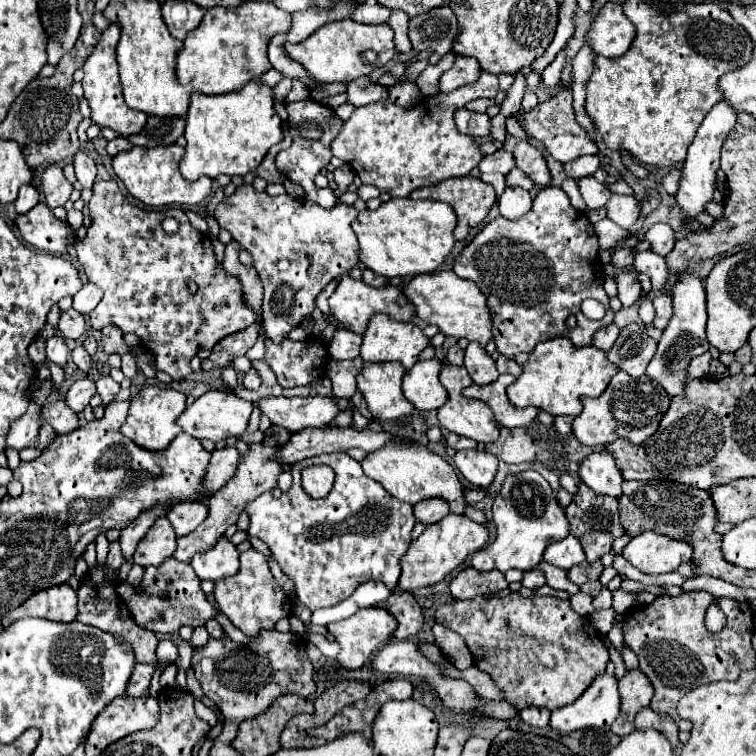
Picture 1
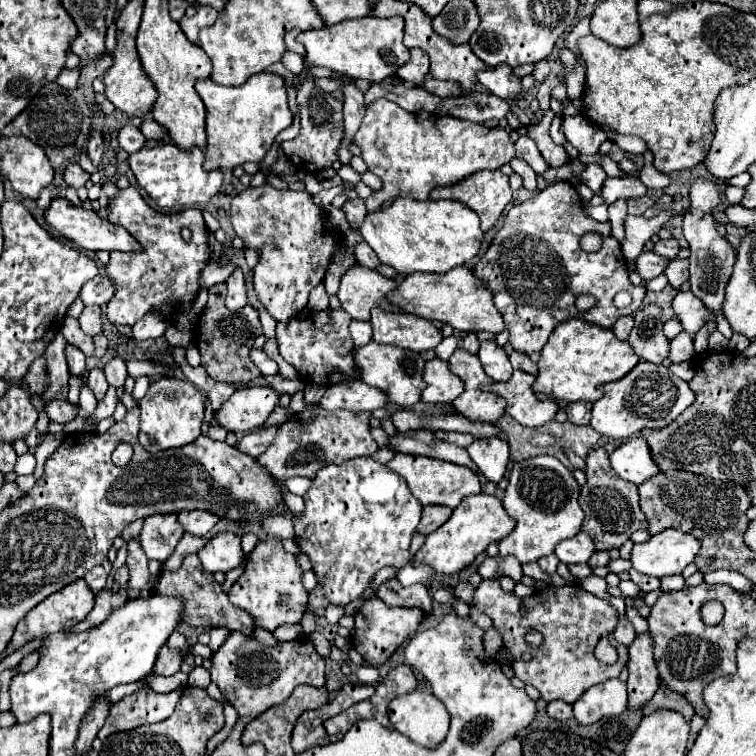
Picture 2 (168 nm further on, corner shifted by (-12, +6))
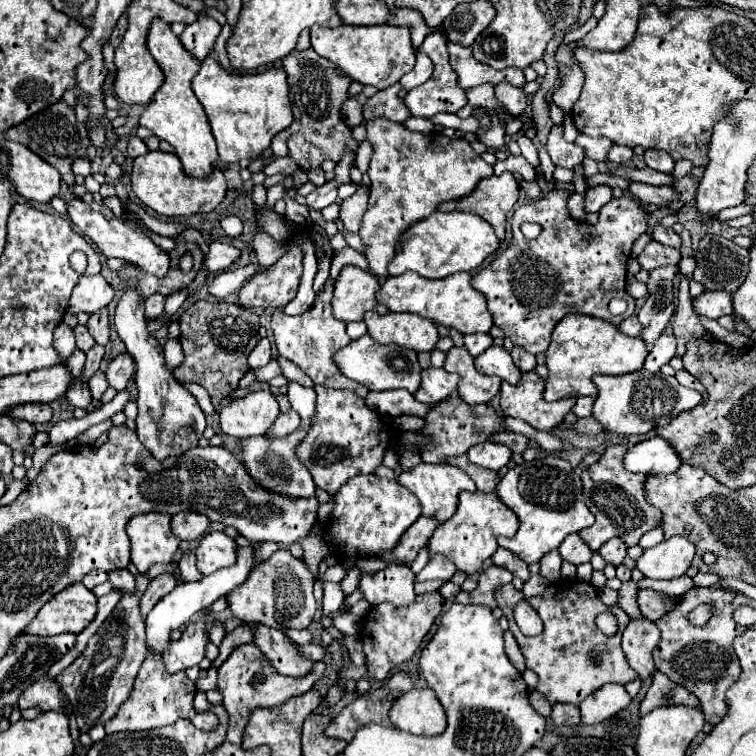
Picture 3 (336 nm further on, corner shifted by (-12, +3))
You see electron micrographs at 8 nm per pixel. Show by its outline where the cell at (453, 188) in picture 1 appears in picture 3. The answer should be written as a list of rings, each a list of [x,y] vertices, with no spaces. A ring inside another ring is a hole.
[[[502,173],[498,177],[492,175],[488,179],[482,179],[478,187],[472,191],[472,195],[458,201],[442,203],[438,209],[440,211],[468,211],[468,213],[480,215],[496,229],[496,235],[504,241],[508,211],[518,201],[518,195],[520,195],[520,185],[514,179],[514,175]]]

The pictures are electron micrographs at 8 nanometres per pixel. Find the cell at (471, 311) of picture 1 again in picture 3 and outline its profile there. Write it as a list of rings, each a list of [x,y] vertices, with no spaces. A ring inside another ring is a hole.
[[[404,273],[400,277],[388,277],[378,293],[376,301],[386,305],[390,311],[396,313],[416,313],[420,317],[426,317],[434,323],[440,323],[444,327],[458,329],[460,333],[488,333],[492,323],[492,317],[486,309],[484,295],[470,285],[470,273],[456,273],[452,277],[446,277],[444,281],[432,281],[426,277],[420,277],[418,273]]]

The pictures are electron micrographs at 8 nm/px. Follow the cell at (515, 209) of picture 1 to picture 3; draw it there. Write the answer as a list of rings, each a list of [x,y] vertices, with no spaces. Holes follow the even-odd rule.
[[[508,155],[504,161],[494,163],[494,175],[502,175],[504,171],[520,175],[526,181],[534,181],[534,177],[536,177],[534,167],[522,155]]]

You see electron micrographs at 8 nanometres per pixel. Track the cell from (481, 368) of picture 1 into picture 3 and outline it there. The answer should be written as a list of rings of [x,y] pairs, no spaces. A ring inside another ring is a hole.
[[[488,347],[482,355],[476,357],[476,369],[482,375],[496,375],[502,381],[516,385],[522,377],[522,371],[514,365],[510,353],[504,347]]]

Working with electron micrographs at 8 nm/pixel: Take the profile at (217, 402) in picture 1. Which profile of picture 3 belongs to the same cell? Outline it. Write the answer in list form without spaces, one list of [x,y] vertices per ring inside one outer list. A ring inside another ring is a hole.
[[[254,391],[220,411],[220,427],[224,435],[236,439],[264,435],[278,415],[280,409],[274,395],[270,391]]]

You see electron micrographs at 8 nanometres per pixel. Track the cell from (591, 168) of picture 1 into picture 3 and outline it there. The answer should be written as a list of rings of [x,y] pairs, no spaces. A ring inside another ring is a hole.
[[[596,185],[596,187],[590,187],[586,191],[586,197],[584,197],[584,211],[586,213],[598,213],[606,201],[612,199],[612,189],[608,185]]]

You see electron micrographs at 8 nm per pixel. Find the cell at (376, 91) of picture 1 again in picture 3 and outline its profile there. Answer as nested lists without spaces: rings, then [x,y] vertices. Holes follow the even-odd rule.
[[[392,85],[384,91],[378,91],[374,97],[370,97],[362,109],[364,109],[364,121],[374,119],[374,117],[386,117],[390,121],[396,123],[404,123],[410,117],[410,111],[406,109],[406,105],[402,103],[402,99],[398,97],[400,93],[400,85]]]

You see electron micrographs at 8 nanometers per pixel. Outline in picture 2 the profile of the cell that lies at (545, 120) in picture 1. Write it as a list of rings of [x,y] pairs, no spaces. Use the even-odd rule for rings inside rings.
[[[576,114],[576,116],[564,116],[562,132],[566,134],[566,140],[582,154],[582,156],[594,156],[598,154],[600,144],[606,140],[606,132],[602,132],[598,126],[588,122],[588,118]]]

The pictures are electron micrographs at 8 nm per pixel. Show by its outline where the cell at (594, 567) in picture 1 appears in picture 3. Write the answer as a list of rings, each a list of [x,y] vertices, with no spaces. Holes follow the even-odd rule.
[[[612,537],[612,541],[608,539],[602,549],[600,549],[600,555],[608,561],[608,563],[614,563],[614,565],[620,565],[626,557],[626,545],[620,541],[620,537]]]

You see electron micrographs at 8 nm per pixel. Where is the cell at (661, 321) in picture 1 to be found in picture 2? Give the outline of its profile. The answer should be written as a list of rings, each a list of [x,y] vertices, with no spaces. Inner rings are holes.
[[[678,292],[674,296],[672,308],[674,308],[676,318],[680,320],[684,332],[688,332],[688,334],[696,334],[702,328],[704,318],[708,318],[708,310],[704,310],[702,302],[696,300],[696,296],[690,292]]]

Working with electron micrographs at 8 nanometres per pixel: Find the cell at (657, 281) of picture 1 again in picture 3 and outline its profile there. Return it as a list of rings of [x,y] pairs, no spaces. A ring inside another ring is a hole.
[[[654,225],[652,229],[652,239],[662,243],[662,245],[668,245],[668,247],[676,247],[680,249],[682,241],[680,241],[680,235],[672,229],[672,227],[664,227],[664,225]]]

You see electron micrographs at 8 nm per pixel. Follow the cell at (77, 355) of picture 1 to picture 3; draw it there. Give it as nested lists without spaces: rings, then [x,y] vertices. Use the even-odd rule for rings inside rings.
[[[76,325],[74,333],[76,333],[76,347],[82,349],[82,351],[92,349],[92,345],[96,343],[94,337],[88,333],[88,327],[86,327],[86,325]]]

